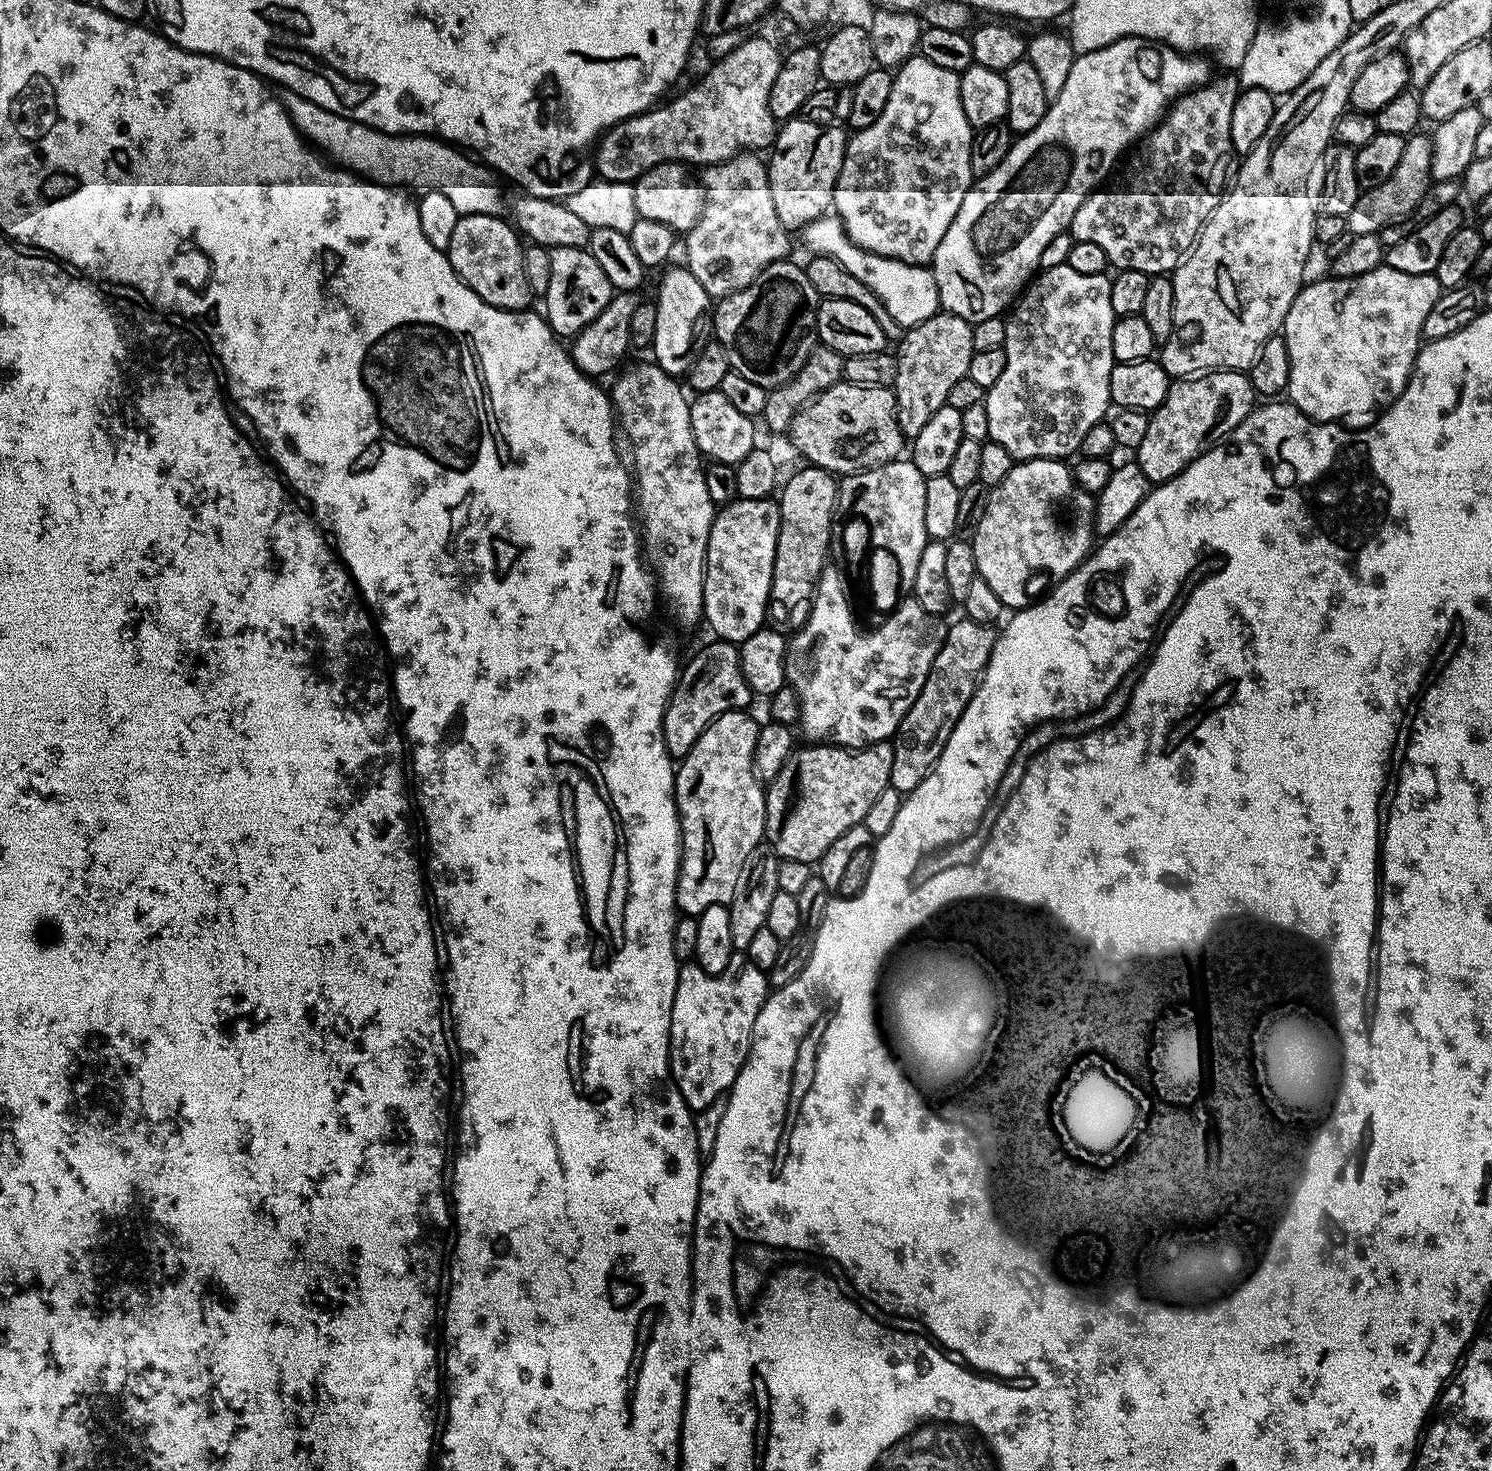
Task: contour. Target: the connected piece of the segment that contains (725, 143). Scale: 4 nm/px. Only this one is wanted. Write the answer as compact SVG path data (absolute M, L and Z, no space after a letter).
M762 37L741 39L737 48L725 51L724 56L693 88L676 96L665 108L653 106L639 116L618 122L601 135L594 145L594 172L599 179L632 184L659 164L683 162L685 165L721 164L745 150L767 149L776 139L778 121L770 114L770 86L778 78L782 52Z

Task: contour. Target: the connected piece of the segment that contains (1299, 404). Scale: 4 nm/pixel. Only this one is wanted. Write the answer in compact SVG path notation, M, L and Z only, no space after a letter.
M1387 266L1370 270L1370 274L1358 274L1358 278L1338 278L1329 275L1327 279L1316 280L1313 284L1311 282L1305 283L1294 298L1294 302L1290 302L1290 310L1286 310L1282 329L1286 350L1290 350L1290 382L1286 389L1286 396L1299 412L1304 413L1312 420L1340 422L1345 419L1343 416L1364 416L1367 412L1373 411L1372 413L1375 413L1377 410L1383 410L1400 397L1402 390L1408 384L1408 379L1412 376L1412 370L1416 366L1416 356L1422 347L1426 314L1430 314L1434 302L1438 302L1442 289L1438 278L1431 272L1402 274L1402 270L1394 270Z

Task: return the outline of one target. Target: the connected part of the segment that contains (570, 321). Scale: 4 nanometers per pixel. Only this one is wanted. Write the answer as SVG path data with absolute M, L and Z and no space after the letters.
M554 248L550 251L550 290L542 298L548 325L561 338L577 336L586 325L594 322L611 302L614 289L610 278L594 262L587 248Z

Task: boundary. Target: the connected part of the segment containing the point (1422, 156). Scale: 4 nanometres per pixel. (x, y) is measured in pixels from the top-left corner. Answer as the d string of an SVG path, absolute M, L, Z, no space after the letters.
M1413 134L1406 139L1406 150L1402 150L1402 158L1395 168L1394 174L1386 178L1378 186L1361 191L1358 202L1354 202L1354 210L1346 217L1348 232L1352 236L1362 234L1379 234L1391 224L1399 224L1401 220L1411 217L1413 210L1422 202L1422 198L1432 187L1432 138L1431 135Z

